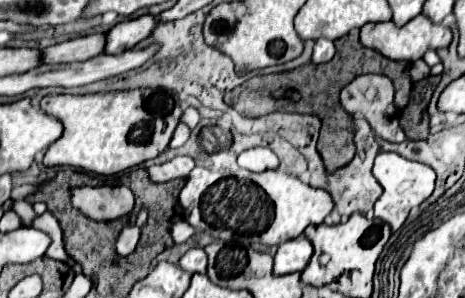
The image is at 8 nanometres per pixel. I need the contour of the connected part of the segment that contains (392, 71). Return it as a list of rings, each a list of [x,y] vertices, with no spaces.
[[[350,30],[346,36],[338,38],[334,44],[336,44],[336,56],[330,62],[326,62],[326,64],[304,64],[304,66],[294,68],[290,72],[262,76],[262,78],[252,80],[252,84],[246,82],[246,84],[238,86],[236,90],[232,90],[226,96],[226,102],[230,102],[232,108],[236,108],[242,116],[248,116],[248,118],[260,118],[260,116],[270,114],[270,112],[302,112],[302,114],[314,114],[314,116],[318,116],[322,120],[322,132],[320,132],[320,140],[318,140],[318,152],[322,156],[322,160],[324,160],[326,172],[336,172],[338,168],[344,168],[346,164],[350,164],[352,156],[356,154],[356,148],[354,148],[354,142],[352,142],[352,118],[342,108],[342,104],[338,100],[340,90],[346,84],[350,84],[360,74],[384,74],[384,76],[388,76],[394,82],[394,88],[396,88],[396,106],[398,108],[404,108],[408,104],[410,90],[412,90],[412,78],[408,76],[412,64],[410,62],[394,62],[394,60],[388,60],[386,56],[380,56],[380,52],[376,52],[376,50],[364,48],[360,44],[360,32],[358,30]]]

